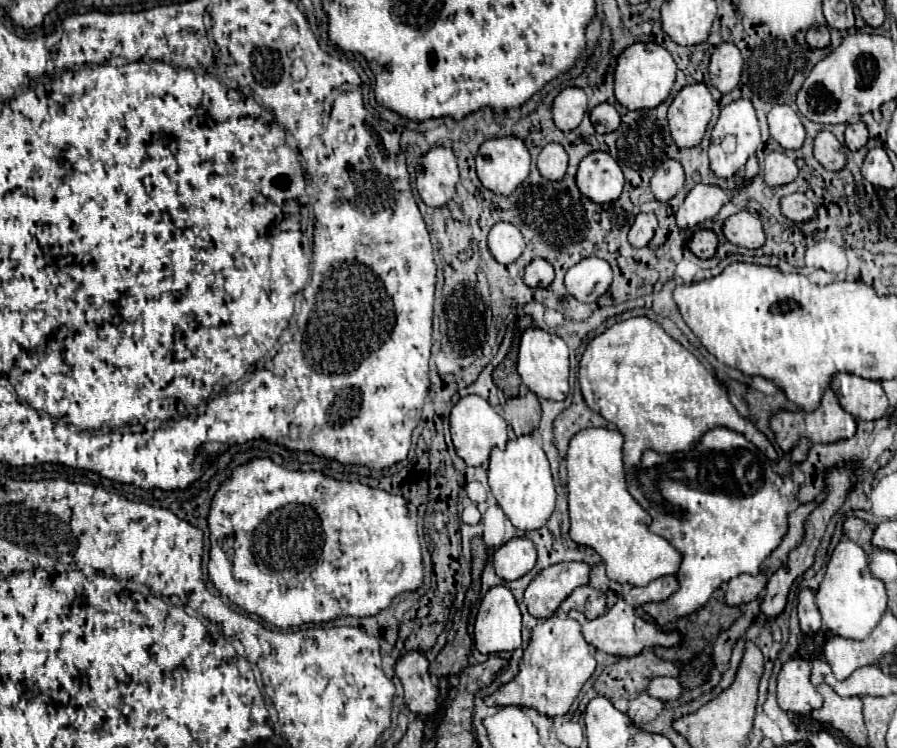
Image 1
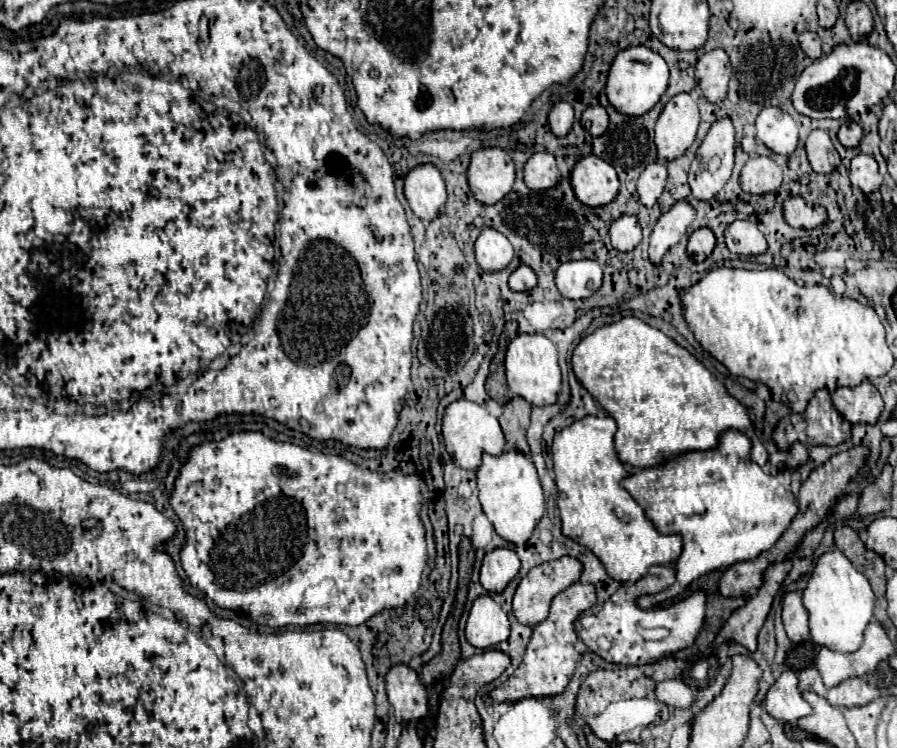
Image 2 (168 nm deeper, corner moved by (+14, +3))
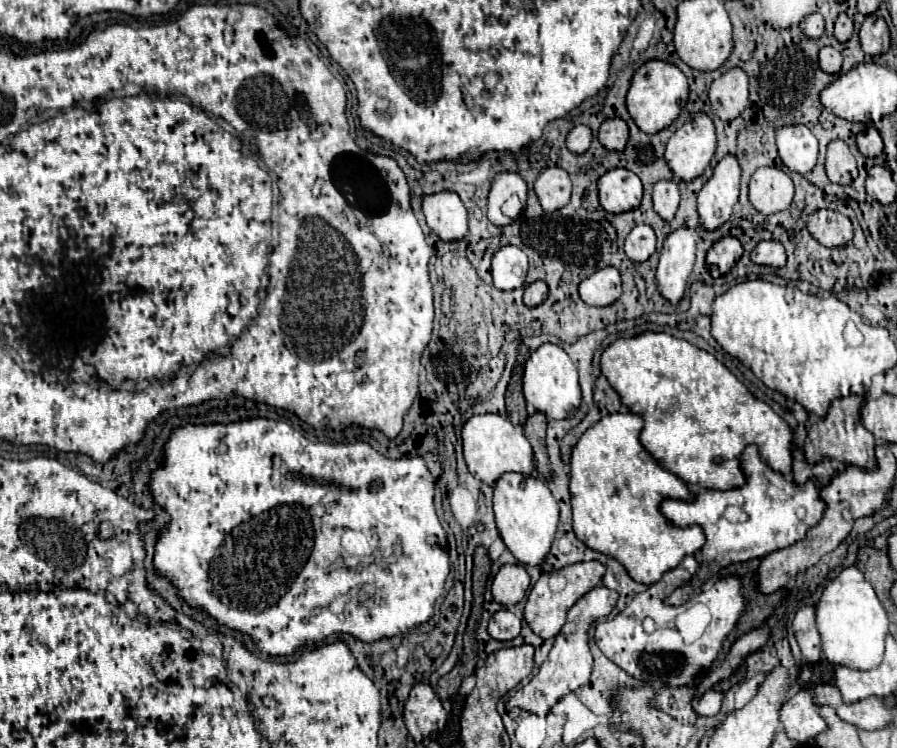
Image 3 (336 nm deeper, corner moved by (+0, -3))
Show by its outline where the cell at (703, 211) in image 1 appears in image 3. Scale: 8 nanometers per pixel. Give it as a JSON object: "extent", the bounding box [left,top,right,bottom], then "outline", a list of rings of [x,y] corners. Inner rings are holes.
{"extent":[656,227,696,305],"outline":[[[680,227],[678,231],[670,233],[664,241],[664,249],[656,271],[656,285],[662,297],[668,299],[672,305],[678,305],[684,297],[686,283],[694,267],[694,253],[696,231],[690,227]]]}

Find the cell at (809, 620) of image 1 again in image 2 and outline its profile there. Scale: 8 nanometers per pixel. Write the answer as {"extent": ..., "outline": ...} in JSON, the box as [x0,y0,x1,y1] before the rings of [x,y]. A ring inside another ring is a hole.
{"extent":[782,591,810,643],"outline":[[[796,591],[786,593],[784,605],[782,605],[782,621],[786,627],[786,633],[792,643],[808,641],[810,629],[808,629],[808,613],[802,605],[802,595]]]}

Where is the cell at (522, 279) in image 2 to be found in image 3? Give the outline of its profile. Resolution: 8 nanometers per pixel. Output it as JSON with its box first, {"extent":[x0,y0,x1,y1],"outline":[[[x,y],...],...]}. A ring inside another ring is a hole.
{"extent":[524,281,548,307],"outline":[[[536,281],[524,289],[524,305],[526,307],[536,307],[548,297],[548,285],[544,281]]]}

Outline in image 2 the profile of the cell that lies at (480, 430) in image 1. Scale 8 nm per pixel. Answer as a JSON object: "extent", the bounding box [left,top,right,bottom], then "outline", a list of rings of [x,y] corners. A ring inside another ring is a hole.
{"extent":[442,399,504,469],"outline":[[[458,399],[446,407],[442,419],[442,435],[446,451],[462,469],[478,469],[482,453],[500,455],[504,451],[504,433],[498,425],[498,419],[492,417],[482,405],[468,399]]]}

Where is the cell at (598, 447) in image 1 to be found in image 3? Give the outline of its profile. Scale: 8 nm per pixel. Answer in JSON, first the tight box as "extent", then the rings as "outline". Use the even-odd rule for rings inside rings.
{"extent":[570,413,706,585],"outline":[[[612,413],[610,417],[602,417],[594,427],[590,427],[576,447],[572,449],[570,459],[570,495],[572,495],[572,515],[574,515],[574,533],[576,537],[594,551],[614,557],[620,561],[628,575],[644,585],[652,585],[662,579],[662,575],[680,565],[686,555],[694,555],[702,549],[706,537],[700,525],[676,527],[662,513],[660,503],[664,499],[682,499],[692,501],[694,493],[690,487],[672,471],[664,469],[640,443],[642,417],[638,413]]]}

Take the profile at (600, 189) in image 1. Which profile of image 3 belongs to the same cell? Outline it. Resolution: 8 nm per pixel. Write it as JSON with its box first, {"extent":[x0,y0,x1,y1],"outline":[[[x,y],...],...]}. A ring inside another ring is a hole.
{"extent":[598,169,642,213],"outline":[[[610,169],[598,181],[600,205],[608,213],[638,209],[642,201],[642,181],[628,169]]]}

